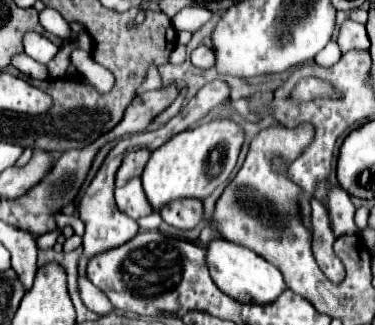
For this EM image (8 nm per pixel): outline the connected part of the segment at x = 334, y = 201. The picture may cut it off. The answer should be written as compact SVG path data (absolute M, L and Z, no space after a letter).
M331 186L327 190L327 200L329 200L329 220L331 220L333 234L337 238L345 234L353 234L355 232L355 222L353 222L355 206L351 204L349 194L339 186Z

